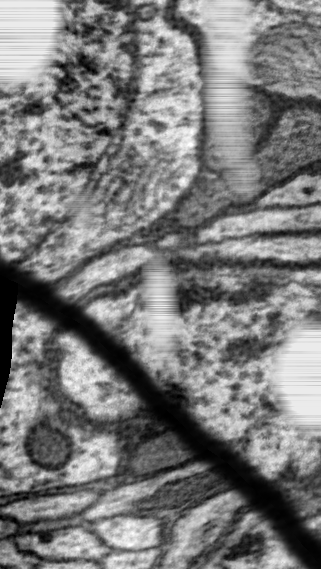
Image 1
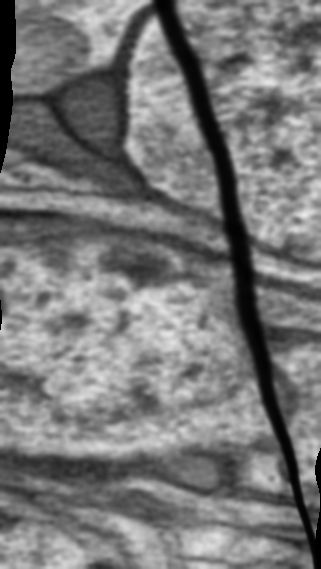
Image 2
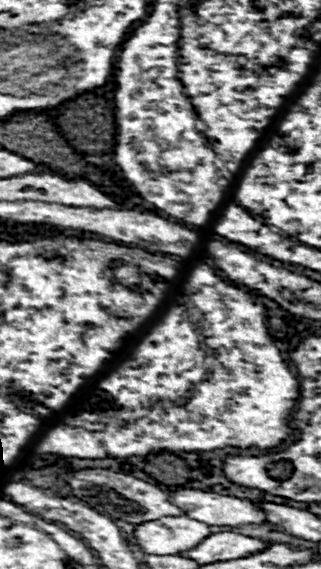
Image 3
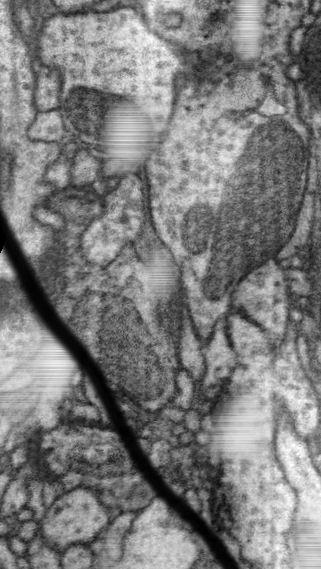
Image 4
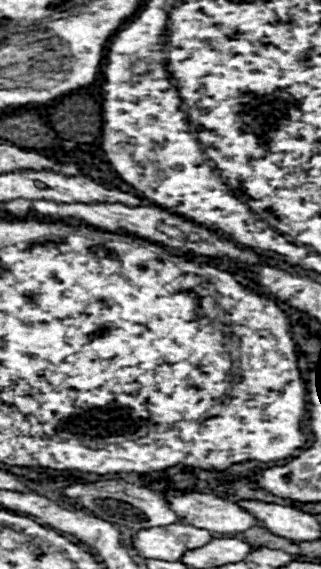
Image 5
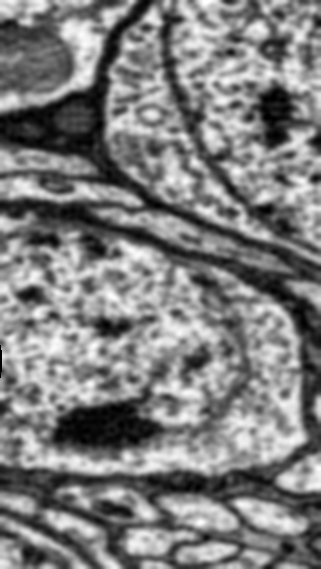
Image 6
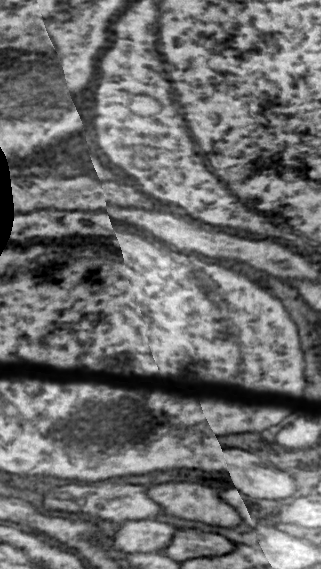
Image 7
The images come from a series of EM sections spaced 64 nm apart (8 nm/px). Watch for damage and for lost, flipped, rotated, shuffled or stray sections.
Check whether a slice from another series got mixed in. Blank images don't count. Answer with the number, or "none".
4

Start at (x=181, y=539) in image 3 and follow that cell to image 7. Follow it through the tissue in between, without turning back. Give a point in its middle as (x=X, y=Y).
(x=133, y=537)

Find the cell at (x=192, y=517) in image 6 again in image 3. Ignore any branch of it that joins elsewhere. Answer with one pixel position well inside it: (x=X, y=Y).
(x=204, y=507)

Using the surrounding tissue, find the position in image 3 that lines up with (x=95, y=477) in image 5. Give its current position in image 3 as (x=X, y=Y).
(x=78, y=466)

